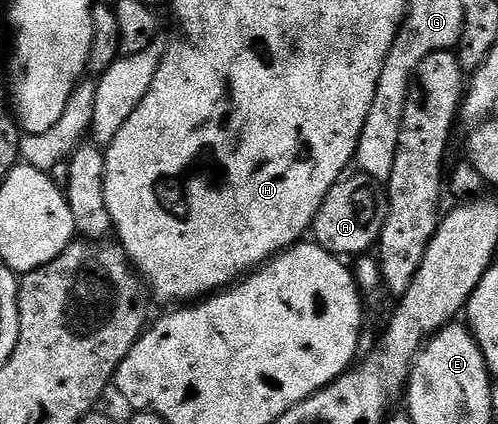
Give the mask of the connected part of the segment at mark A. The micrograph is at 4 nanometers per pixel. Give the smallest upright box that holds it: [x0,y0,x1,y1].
[311,173,384,257]

